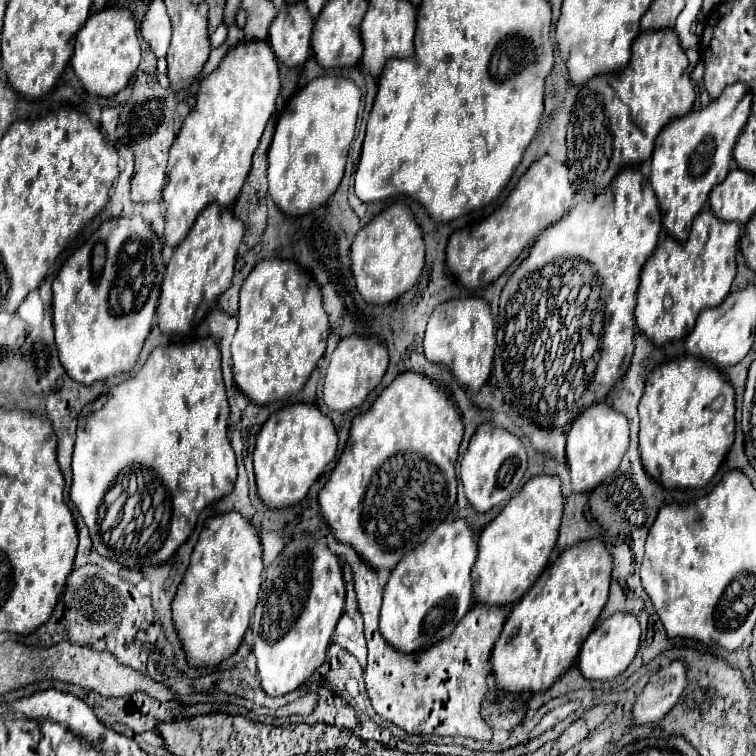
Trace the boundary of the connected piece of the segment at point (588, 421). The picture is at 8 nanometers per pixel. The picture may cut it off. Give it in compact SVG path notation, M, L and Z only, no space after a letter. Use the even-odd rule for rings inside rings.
M599 403L599 405L591 405L591 409L583 409L583 413L579 413L579 417L571 423L571 427L567 431L567 465L571 471L573 491L587 493L587 491L595 489L607 475L611 475L619 467L621 457L627 451L627 445L629 445L629 423L621 413L617 413L607 403Z

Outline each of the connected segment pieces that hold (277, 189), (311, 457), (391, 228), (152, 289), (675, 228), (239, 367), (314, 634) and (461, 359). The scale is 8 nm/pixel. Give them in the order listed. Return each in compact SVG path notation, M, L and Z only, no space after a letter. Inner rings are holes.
M325 75L309 81L293 95L277 121L269 149L267 183L275 205L287 215L305 215L325 205L341 183L355 123L361 91L351 79Z
M295 403L271 415L255 441L257 491L263 503L273 509L299 503L337 453L337 431L333 421L313 403Z
M393 203L391 207L381 211L371 223L367 223L357 233L351 245L351 267L357 281L357 291L365 301L377 305L399 299L417 283L423 269L423 255L423 231L415 215L407 205Z
M139 215L113 217L101 223L65 261L53 279L53 329L59 361L71 379L93 385L95 381L127 373L135 367L155 319L165 273L161 249L161 239ZM121 263L125 263L129 271L135 271L135 279L131 295L127 287L127 297L121 293L121 305L113 305L113 285Z
M735 83L723 89L707 107L691 111L687 117L677 117L663 127L663 133L655 139L653 165L651 165L651 187L659 201L665 231L677 241L685 241L695 215L709 199L711 189L723 181L731 169L733 147L745 121L751 113L753 93L745 83Z
M265 259L255 265L255 269L247 275L245 283L241 285L237 319L239 327L231 345L231 357L235 363L233 379L237 387L257 405L279 401L287 395L301 391L301 387L317 367L317 361L323 357L327 335L331 333L317 281L295 261Z
M307 533L301 537L293 537L279 557L265 569L265 579L261 585L259 601L253 613L253 653L257 657L257 675L261 679L261 687L271 697L281 697L289 691L295 691L301 683L305 683L311 673L323 665L325 653L331 641L331 633L343 613L345 603L345 581L341 573L341 565L335 553L329 551L325 537L317 533Z
M483 297L449 299L439 303L429 317L423 347L429 361L445 363L461 385L479 391L479 387L489 379L495 353L495 323L489 303Z

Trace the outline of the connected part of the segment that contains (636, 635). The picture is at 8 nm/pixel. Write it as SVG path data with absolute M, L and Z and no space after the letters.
M615 613L609 619L605 619L601 625L593 629L593 633L585 639L577 667L581 669L585 679L599 679L599 681L609 681L621 675L629 663L633 661L637 649L639 649L639 639L641 639L641 627L639 619L633 613Z

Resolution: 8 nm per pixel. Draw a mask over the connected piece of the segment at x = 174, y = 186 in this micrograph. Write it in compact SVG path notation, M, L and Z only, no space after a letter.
M249 41L233 47L219 67L201 81L197 91L197 101L187 119L181 125L181 131L175 143L169 149L167 163L167 183L163 189L163 199L167 203L167 223L165 223L165 241L175 247L189 233L199 211L211 203L231 207L243 187L243 181L251 169L251 157L259 145L259 137L275 113L275 99L279 95L279 69L275 55L267 41Z

